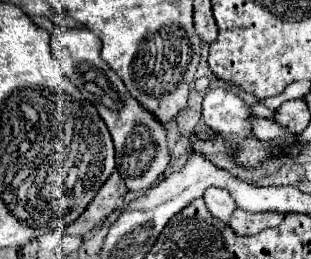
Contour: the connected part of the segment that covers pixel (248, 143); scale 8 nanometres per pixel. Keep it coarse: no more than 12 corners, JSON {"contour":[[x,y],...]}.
{"contour":[[224,88],[208,90],[202,116],[240,150],[236,164],[258,166],[262,146],[248,106]]}

